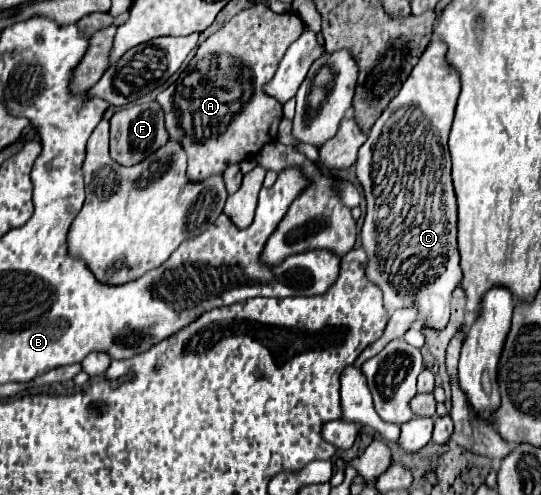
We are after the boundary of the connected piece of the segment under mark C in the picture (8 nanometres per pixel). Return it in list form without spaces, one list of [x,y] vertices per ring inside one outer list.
[[[432,40],[426,50],[422,52],[418,64],[412,68],[408,80],[402,84],[400,92],[394,96],[394,100],[388,104],[388,108],[382,112],[382,116],[376,120],[376,124],[372,126],[370,134],[368,134],[368,140],[360,146],[360,152],[358,152],[358,160],[356,160],[356,176],[362,184],[362,190],[364,190],[364,196],[366,196],[366,218],[364,218],[364,224],[362,224],[362,248],[366,250],[368,254],[368,270],[366,270],[366,276],[368,280],[372,280],[382,292],[384,292],[384,308],[388,310],[388,314],[392,314],[394,310],[398,308],[404,308],[404,306],[412,306],[412,304],[418,304],[420,308],[420,316],[422,320],[426,322],[428,328],[432,330],[444,330],[446,324],[448,324],[448,318],[450,318],[450,300],[452,300],[452,292],[456,286],[460,286],[462,282],[462,270],[460,270],[460,264],[458,264],[458,232],[456,232],[456,224],[458,224],[458,216],[456,216],[456,192],[454,192],[454,184],[452,184],[452,162],[450,162],[450,152],[448,152],[448,132],[450,132],[450,126],[452,126],[452,118],[454,118],[454,108],[456,108],[456,100],[458,100],[458,94],[460,94],[460,78],[458,74],[446,64],[446,46],[444,42],[438,42],[438,40]]]

